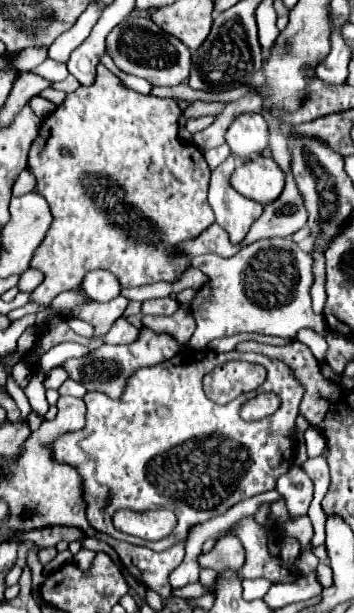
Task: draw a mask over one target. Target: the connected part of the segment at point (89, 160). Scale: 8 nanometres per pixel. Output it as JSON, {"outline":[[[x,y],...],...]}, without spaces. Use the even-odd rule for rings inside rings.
{"outline":[[[103,64],[97,68],[97,78],[91,86],[81,86],[75,92],[67,94],[65,102],[45,118],[45,122],[41,124],[41,132],[37,136],[37,140],[33,142],[33,148],[29,152],[29,170],[35,174],[37,178],[37,192],[41,192],[41,196],[47,198],[49,206],[51,206],[51,214],[53,214],[53,226],[49,228],[45,240],[41,242],[41,246],[37,248],[33,260],[31,260],[31,268],[39,270],[45,280],[29,294],[29,302],[39,304],[39,306],[51,306],[53,298],[65,290],[73,290],[81,286],[83,276],[89,270],[109,270],[117,276],[119,284],[123,288],[131,288],[131,286],[143,286],[143,284],[153,284],[153,282],[175,282],[187,266],[187,256],[177,254],[173,258],[173,252],[177,248],[177,244],[199,236],[203,230],[207,230],[213,222],[215,222],[215,214],[207,202],[207,188],[209,188],[209,166],[203,158],[203,152],[199,148],[195,148],[193,144],[183,144],[177,140],[177,132],[179,132],[179,118],[183,116],[181,108],[177,106],[177,100],[173,98],[157,98],[151,94],[139,94],[127,86],[123,86],[119,82],[119,78],[105,68]]]}

